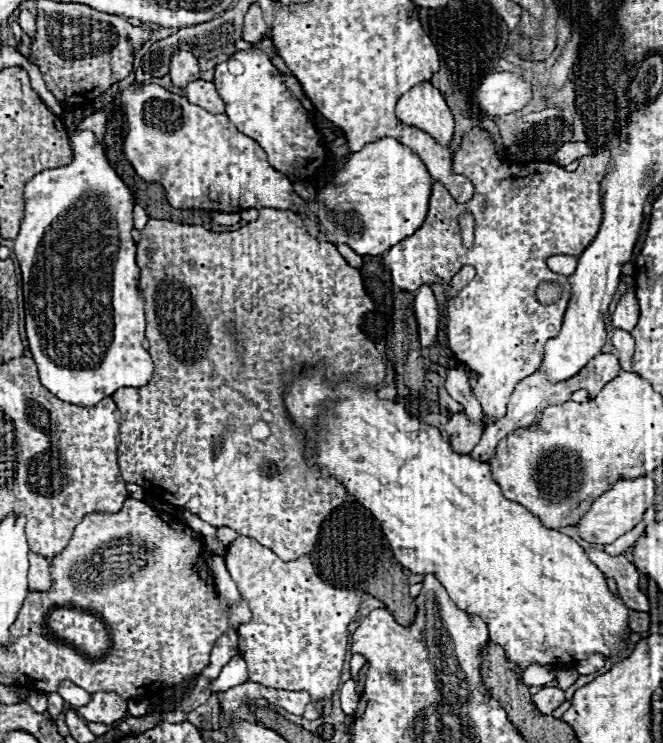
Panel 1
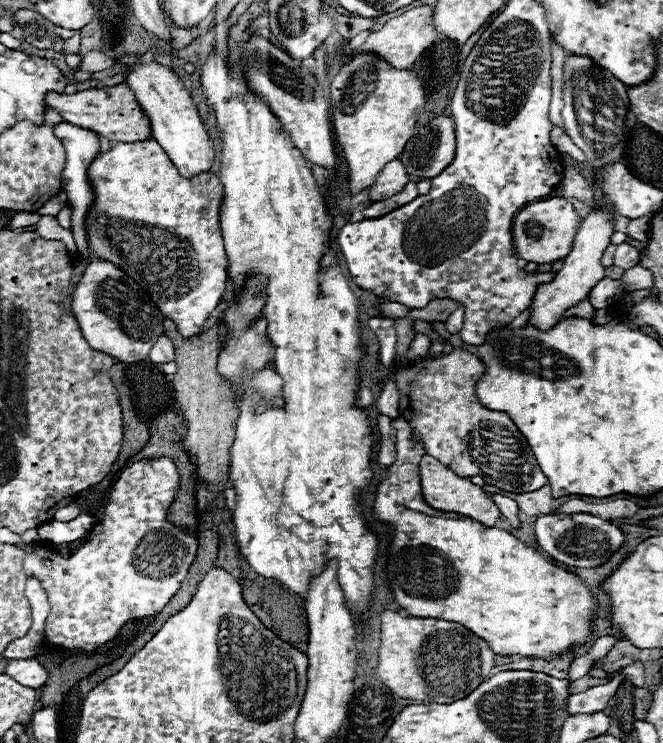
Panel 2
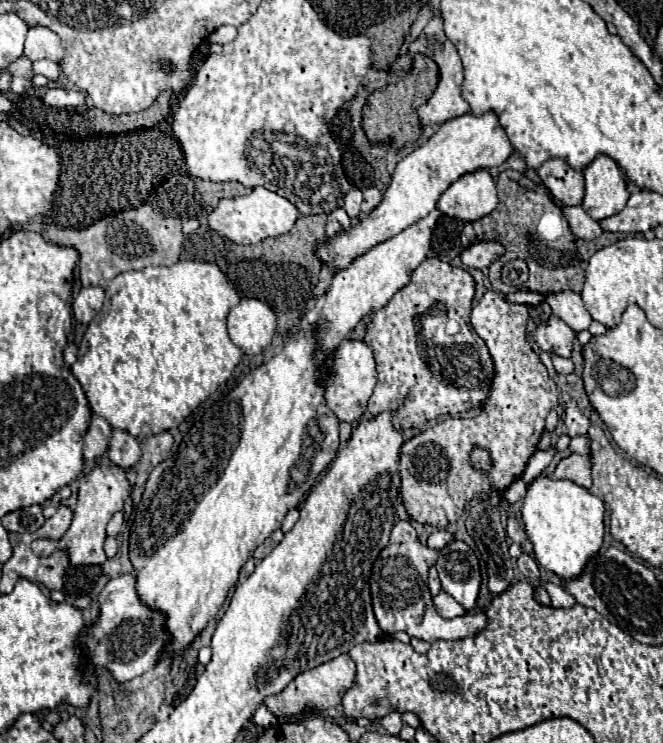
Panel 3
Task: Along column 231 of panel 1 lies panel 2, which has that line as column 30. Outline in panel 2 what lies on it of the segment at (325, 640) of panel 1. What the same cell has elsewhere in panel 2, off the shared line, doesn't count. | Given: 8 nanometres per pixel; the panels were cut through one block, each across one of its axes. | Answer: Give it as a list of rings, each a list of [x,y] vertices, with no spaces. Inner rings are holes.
[[[170,458],[132,462],[110,488],[104,518],[74,554],[64,558],[49,546],[47,551],[42,544],[24,544],[24,572],[40,580],[52,606],[46,620],[46,644],[92,652],[112,640],[128,620],[156,616],[170,602],[198,550],[198,540],[166,518],[178,488],[180,476]]]

